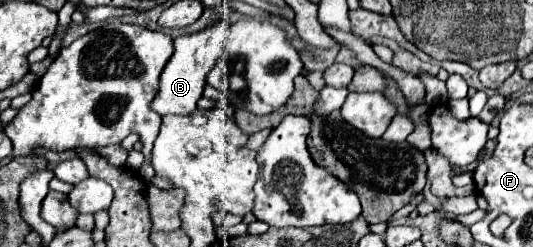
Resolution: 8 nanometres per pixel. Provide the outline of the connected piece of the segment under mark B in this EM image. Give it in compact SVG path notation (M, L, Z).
M222 18L200 32L174 38L174 54L160 76L160 92L152 102L154 112L166 116L166 114L190 114L196 110L196 102L202 98L202 90L206 84L206 74L218 62L218 56L222 56L224 42L228 38L228 28L230 22Z

